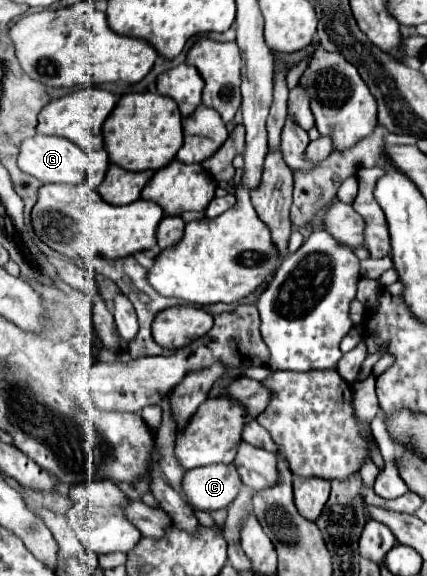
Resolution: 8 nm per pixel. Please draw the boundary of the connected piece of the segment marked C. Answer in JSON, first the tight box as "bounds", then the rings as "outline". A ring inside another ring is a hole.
{"bounds":[184,464,242,510],"outline":[[[212,464],[188,470],[184,476],[184,490],[188,502],[200,510],[226,508],[238,494],[242,480],[236,464]]]}

